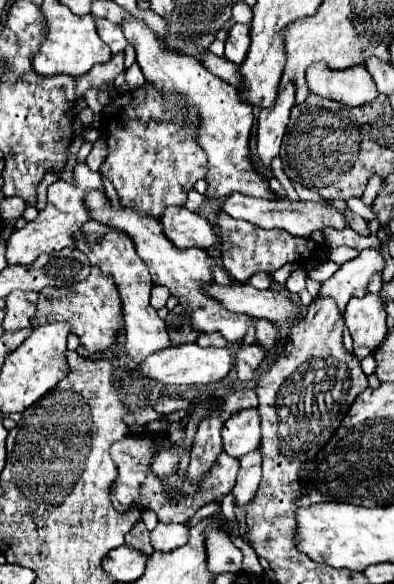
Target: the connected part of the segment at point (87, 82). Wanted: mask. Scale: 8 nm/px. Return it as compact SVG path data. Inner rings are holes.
M124 53L112 55L108 63L92 67L88 73L77 78L76 94L82 97L88 89L102 89L102 85L112 85L116 75L124 71Z

